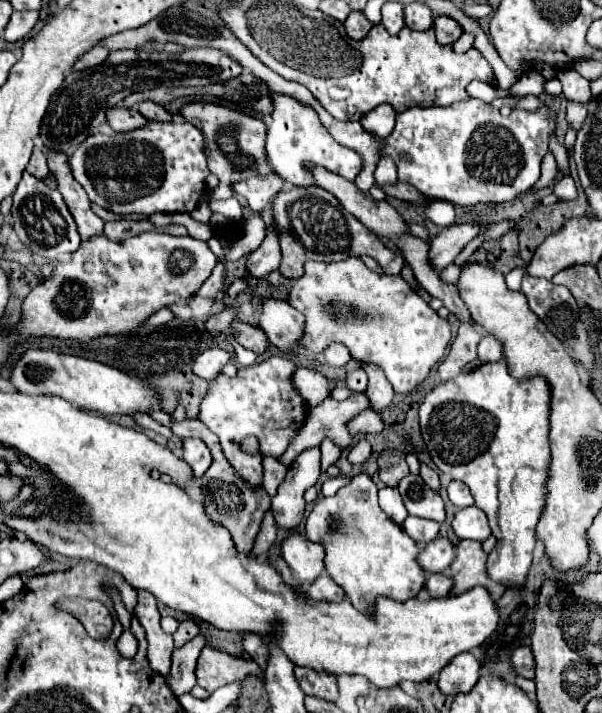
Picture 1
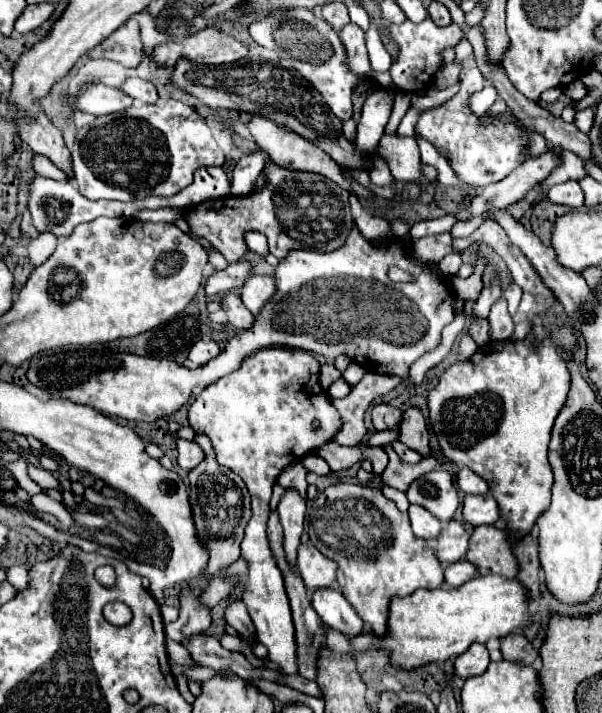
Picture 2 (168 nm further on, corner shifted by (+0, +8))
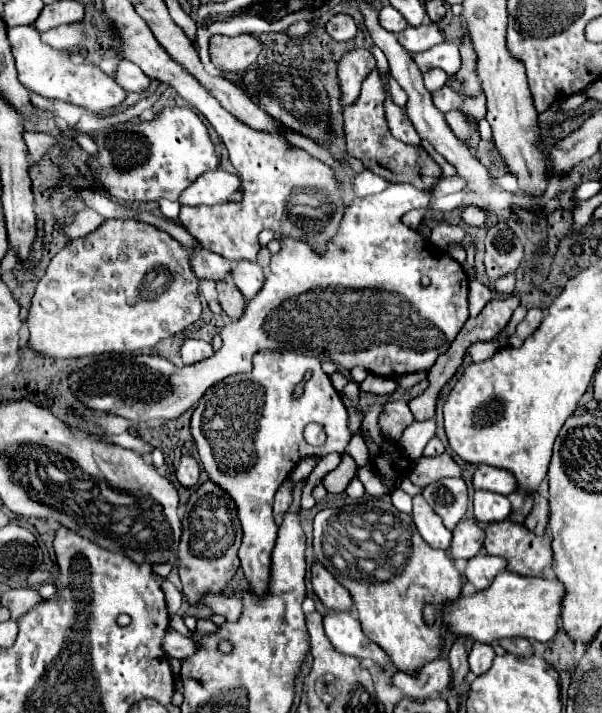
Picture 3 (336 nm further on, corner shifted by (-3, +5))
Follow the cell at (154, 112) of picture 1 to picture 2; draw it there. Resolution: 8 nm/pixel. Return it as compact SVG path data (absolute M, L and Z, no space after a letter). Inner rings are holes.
M127 77L125 83L121 85L121 91L133 99L143 101L143 103L155 103L157 101L157 91L155 91L153 83L147 79L141 79L141 77Z

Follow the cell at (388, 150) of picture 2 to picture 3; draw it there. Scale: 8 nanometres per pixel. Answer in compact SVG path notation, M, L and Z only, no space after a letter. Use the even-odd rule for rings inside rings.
M380 74L382 82L384 82L384 88L386 88L386 100L384 100L384 110L386 110L386 122L388 122L388 128L392 132L394 138L402 140L404 144L410 144L410 146L420 146L420 136L418 132L414 130L412 122L406 120L402 108L398 108L394 102L392 102L392 94L390 94L390 86L388 86L388 74Z

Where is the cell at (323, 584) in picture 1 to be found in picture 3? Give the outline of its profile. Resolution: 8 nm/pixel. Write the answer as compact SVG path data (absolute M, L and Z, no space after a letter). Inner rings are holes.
M328 612L324 616L324 630L336 650L356 658L370 658L378 662L382 668L388 668L386 652L364 636L360 622L354 618L352 612Z

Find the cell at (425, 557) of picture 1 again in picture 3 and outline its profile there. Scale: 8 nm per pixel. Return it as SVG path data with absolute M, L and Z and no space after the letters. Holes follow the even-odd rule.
M462 520L456 524L452 532L452 544L450 544L450 556L452 560L458 558L472 558L482 550L484 544L484 530L474 520Z

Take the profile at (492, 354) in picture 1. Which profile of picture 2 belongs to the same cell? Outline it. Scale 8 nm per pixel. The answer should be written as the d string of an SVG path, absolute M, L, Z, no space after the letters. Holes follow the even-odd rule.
M505 297L497 299L491 307L491 313L489 313L489 323L491 323L491 339L493 341L505 341L505 339L511 339L511 333L513 333L513 319L507 311L507 301Z

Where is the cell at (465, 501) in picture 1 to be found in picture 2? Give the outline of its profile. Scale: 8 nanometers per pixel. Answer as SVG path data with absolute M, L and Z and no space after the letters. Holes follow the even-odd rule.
M463 467L457 475L457 485L459 489L463 489L465 493L473 493L473 495L485 495L489 493L489 485L483 477L479 477L475 471L471 471L469 467Z

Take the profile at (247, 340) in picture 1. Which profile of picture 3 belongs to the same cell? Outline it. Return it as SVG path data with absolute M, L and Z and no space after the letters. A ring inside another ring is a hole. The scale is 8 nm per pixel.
M220 282L220 284L216 284L216 290L218 290L218 302L220 302L222 310L232 320L238 320L244 314L244 304L246 304L240 290L232 282Z

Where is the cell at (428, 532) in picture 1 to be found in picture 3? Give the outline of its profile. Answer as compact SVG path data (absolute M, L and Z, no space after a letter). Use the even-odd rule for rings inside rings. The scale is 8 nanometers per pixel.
M416 494L414 496L414 524L420 532L420 536L432 546L432 548L440 548L440 550L448 550L450 546L450 530L444 528L440 516L436 516L436 512L432 512L432 508L428 508L428 502Z

